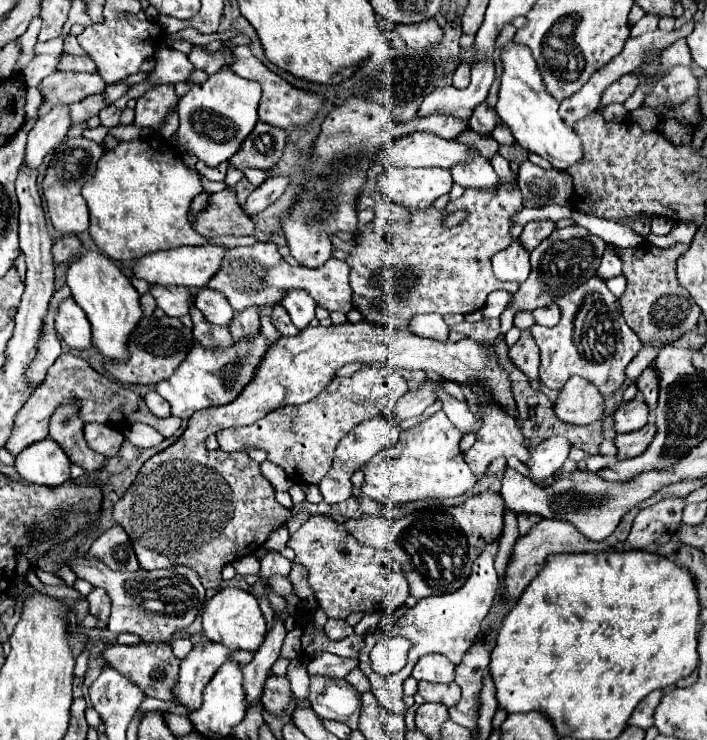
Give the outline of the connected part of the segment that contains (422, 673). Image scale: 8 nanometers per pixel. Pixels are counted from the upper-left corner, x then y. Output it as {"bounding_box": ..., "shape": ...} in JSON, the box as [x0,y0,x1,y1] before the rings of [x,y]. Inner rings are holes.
{"bounding_box":[412,654,454,684],"shape":[[[428,654],[416,662],[412,676],[416,680],[448,684],[454,680],[454,664],[442,654]]]}

